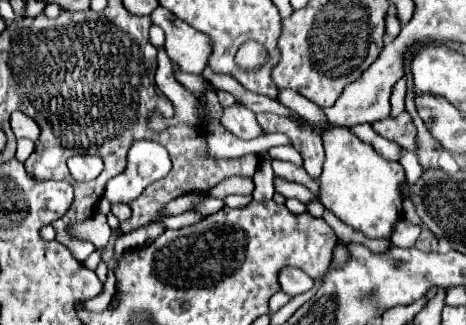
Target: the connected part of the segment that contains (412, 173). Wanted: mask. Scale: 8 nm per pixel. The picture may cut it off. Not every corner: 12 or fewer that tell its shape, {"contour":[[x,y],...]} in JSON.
{"contour":[[404,151],[400,165],[406,171],[408,185],[412,185],[424,173],[418,157]]}

